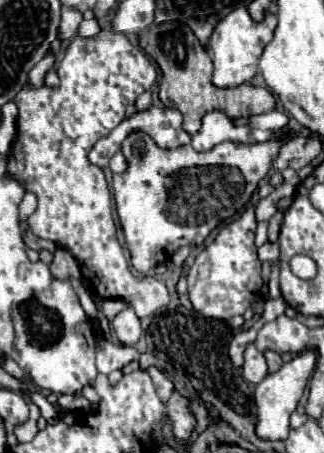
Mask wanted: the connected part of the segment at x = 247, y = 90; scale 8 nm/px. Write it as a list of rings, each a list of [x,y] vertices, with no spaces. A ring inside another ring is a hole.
[[[164,22],[152,24],[140,34],[140,46],[162,70],[160,82],[160,100],[166,108],[176,108],[184,116],[184,130],[196,134],[200,120],[210,110],[224,110],[230,118],[252,116],[274,110],[274,96],[266,88],[256,88],[252,84],[240,84],[238,88],[216,88],[212,84],[212,60],[206,48],[196,40],[194,32],[186,24]]]

